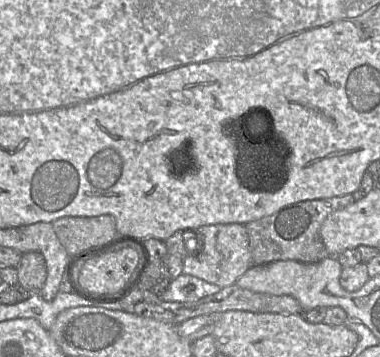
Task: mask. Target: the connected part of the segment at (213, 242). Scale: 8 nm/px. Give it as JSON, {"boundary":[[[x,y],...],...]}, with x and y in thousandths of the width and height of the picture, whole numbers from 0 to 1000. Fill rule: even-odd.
{"boundary":[[[603,625],[603,627],[558,627],[558,630],[537,630],[529,633],[518,641],[487,641],[487,644],[521,644],[521,650],[529,658],[532,667],[532,695],[529,703],[518,711],[518,714],[503,714],[503,711],[492,711],[484,720],[482,728],[482,765],[492,768],[492,770],[503,770],[511,776],[518,776],[524,782],[532,782],[542,790],[566,796],[571,801],[576,801],[579,807],[589,807],[605,798],[613,798],[621,793],[621,784],[637,770],[642,768],[642,762],[661,748],[661,706],[658,706],[658,686],[655,686],[655,661],[650,653],[650,641],[647,641],[647,627],[632,627],[632,625]]]}

